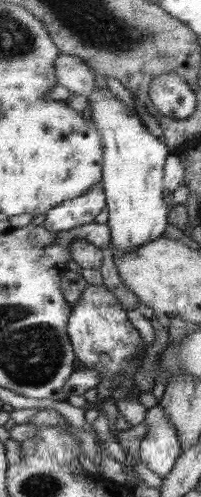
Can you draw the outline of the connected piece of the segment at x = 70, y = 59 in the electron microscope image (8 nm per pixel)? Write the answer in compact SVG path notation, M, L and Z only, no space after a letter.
M58 53L54 59L54 68L56 68L57 83L66 86L72 93L88 97L96 87L91 68L77 56Z

